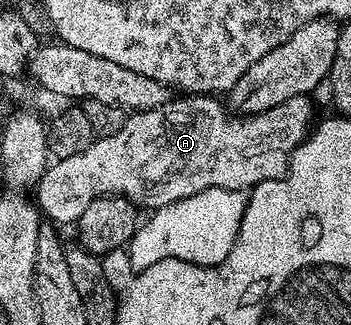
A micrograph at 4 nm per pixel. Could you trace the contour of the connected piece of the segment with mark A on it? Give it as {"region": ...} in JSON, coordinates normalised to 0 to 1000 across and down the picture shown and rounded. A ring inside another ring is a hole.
{"region":[[[519,292],[510,302],[510,311],[476,305],[456,329],[407,348],[373,345],[330,415],[276,425],[251,465],[228,465],[228,477],[162,486],[103,572],[111,646],[128,665],[134,655],[145,668],[134,671],[168,695],[208,695],[228,662],[239,662],[251,625],[279,606],[345,600],[407,646],[436,649],[595,582],[709,588],[746,557],[783,557],[815,542],[826,474],[872,431],[900,372],[895,323],[872,292],[821,305],[798,317],[798,329],[721,354],[670,354],[610,292]]]}

